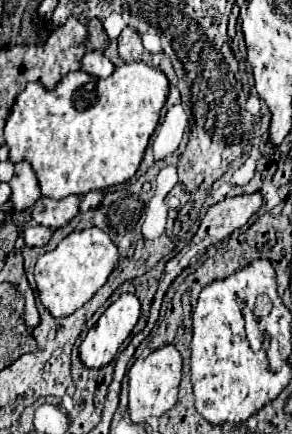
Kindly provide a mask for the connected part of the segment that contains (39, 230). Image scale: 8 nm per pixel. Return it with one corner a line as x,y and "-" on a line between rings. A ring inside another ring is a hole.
29,224
23,232
27,246
45,246
51,240
51,236
53,236
53,230
39,224

